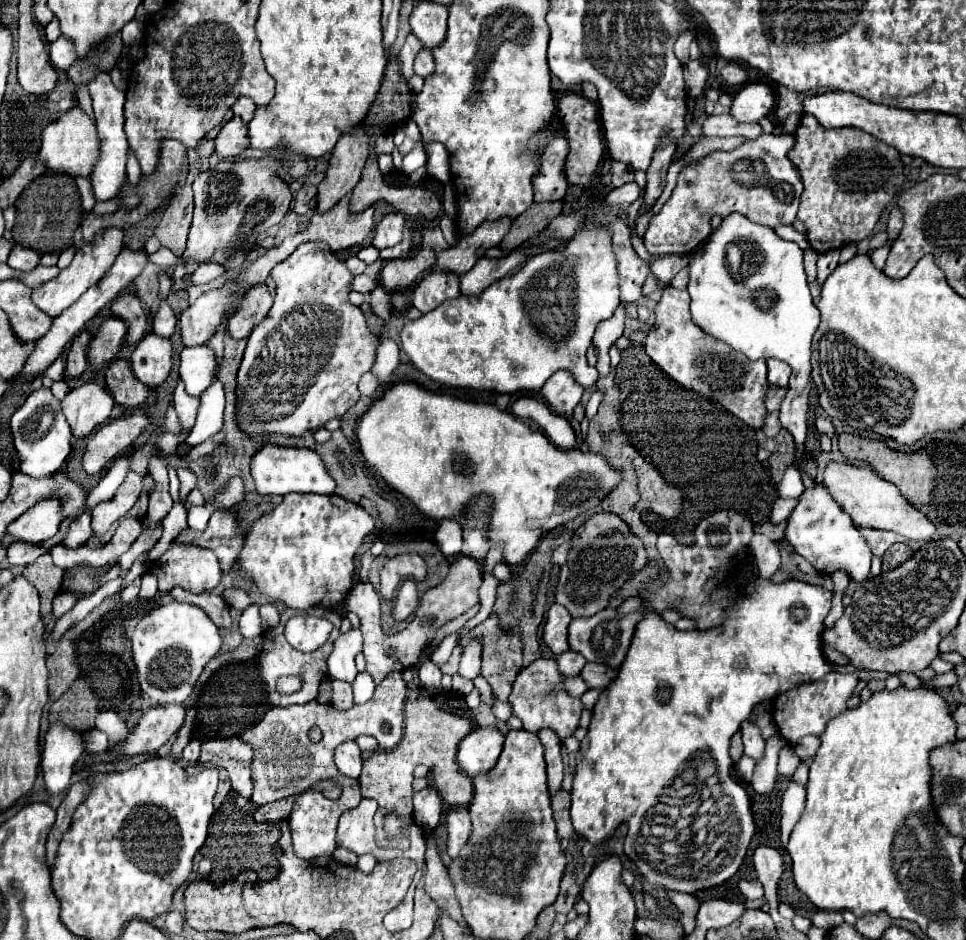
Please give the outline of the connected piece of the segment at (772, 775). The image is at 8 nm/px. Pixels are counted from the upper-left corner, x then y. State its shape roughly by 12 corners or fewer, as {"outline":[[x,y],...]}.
{"outline":[[780,735],[766,739],[756,761],[752,787],[770,793],[776,783],[778,753],[788,743]]}

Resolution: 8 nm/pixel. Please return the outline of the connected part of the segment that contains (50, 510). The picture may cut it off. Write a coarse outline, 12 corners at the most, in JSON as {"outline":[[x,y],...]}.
{"outline":[[42,497],[8,527],[30,543],[58,533],[58,497]]}

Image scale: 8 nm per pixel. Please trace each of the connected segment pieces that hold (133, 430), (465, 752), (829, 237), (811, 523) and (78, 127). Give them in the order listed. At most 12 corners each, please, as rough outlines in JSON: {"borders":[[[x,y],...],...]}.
{"borders":[[[130,415],[88,437],[82,457],[90,475],[122,455],[151,423]],[[474,727],[460,743],[458,763],[468,777],[492,769],[504,735]],[[802,115],[798,219],[826,253],[866,239],[902,187],[900,153]],[[822,483],[792,511],[786,541],[818,573],[870,575],[872,551]],[[76,105],[46,125],[38,159],[88,177],[100,141]]]}

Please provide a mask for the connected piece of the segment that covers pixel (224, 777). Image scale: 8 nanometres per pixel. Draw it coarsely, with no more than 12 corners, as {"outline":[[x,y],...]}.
{"outline":[[220,769],[220,783],[214,797],[216,809],[224,803],[230,793],[230,779]]}

